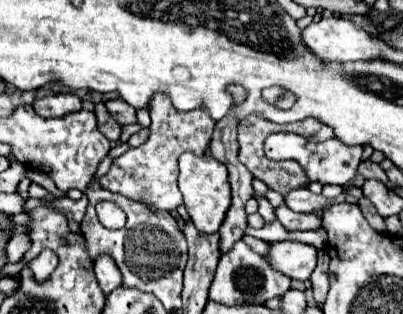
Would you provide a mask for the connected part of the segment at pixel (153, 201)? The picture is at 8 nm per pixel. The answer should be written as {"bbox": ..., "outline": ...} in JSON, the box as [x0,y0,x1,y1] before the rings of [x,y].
{"bbox":[100,93,216,211],"outline":[[[156,93],[150,99],[148,111],[152,117],[148,141],[140,147],[128,149],[124,155],[114,159],[108,175],[104,175],[100,179],[100,185],[102,185],[102,189],[120,193],[132,201],[144,203],[158,211],[176,211],[182,205],[182,197],[180,197],[180,191],[176,185],[178,157],[186,151],[190,151],[194,155],[204,155],[208,151],[216,121],[204,109],[194,109],[194,111],[174,109],[170,97],[164,93],[160,93],[160,95]]]}

